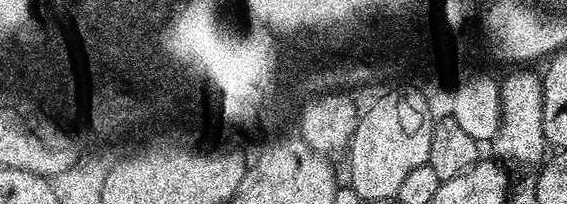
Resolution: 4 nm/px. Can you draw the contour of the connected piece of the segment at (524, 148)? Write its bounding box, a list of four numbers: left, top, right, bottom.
[490,68,546,168]

